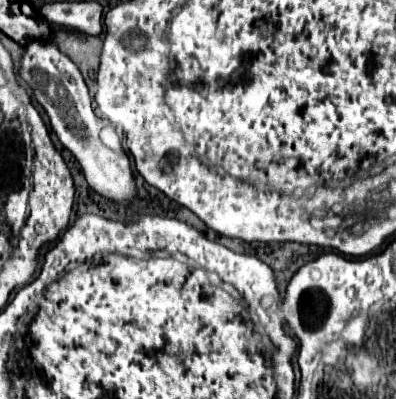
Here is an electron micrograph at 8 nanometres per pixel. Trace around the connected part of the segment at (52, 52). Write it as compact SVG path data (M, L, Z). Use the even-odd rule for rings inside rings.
M30 41L22 51L18 77L50 117L50 125L62 145L72 151L82 165L90 187L112 201L128 203L136 195L136 185L128 155L124 153L122 138L110 121L94 115L88 87L70 57L64 55L52 41Z

